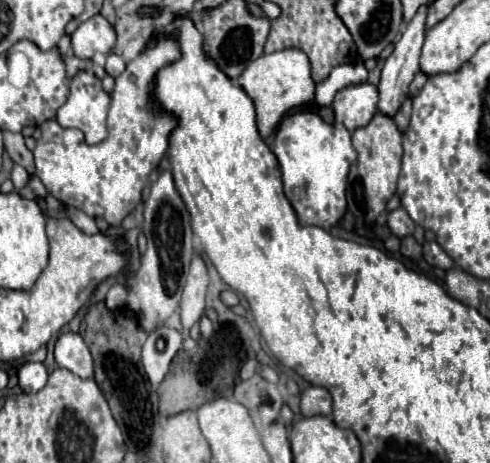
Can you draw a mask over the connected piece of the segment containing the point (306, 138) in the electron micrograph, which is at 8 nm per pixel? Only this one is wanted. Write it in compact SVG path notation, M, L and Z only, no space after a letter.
M302 111L288 115L274 136L271 149L282 169L286 199L294 207L300 225L316 225L328 231L348 209L346 179L350 165L356 161L350 131L340 123L328 125L318 113Z

